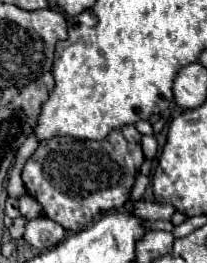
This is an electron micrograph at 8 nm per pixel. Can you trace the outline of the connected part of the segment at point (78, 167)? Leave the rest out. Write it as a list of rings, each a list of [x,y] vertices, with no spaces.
[[[119,129],[111,131],[103,141],[55,137],[39,143],[39,149],[23,169],[23,183],[27,193],[43,205],[45,217],[59,223],[65,231],[77,233],[105,211],[123,207],[141,163],[139,145],[129,145]]]

